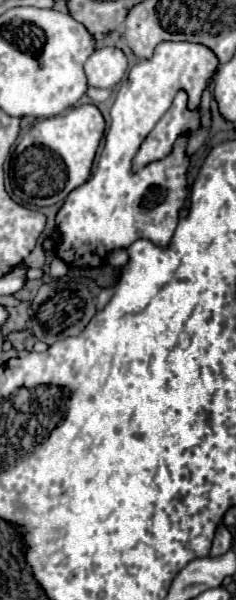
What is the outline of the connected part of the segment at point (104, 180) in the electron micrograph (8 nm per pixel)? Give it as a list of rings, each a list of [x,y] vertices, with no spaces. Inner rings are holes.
[[[163,41],[155,47],[155,55],[151,59],[137,63],[129,71],[127,79],[123,81],[123,85],[117,93],[115,103],[111,107],[111,125],[105,135],[105,149],[99,157],[95,173],[91,175],[91,179],[87,183],[83,183],[81,187],[73,189],[67,195],[65,203],[61,205],[61,209],[55,215],[55,233],[57,233],[55,255],[63,263],[75,265],[75,267],[101,267],[103,259],[107,257],[109,251],[125,249],[131,243],[135,243],[135,239],[151,239],[151,243],[155,243],[157,247],[167,247],[167,243],[171,243],[171,235],[179,221],[179,211],[189,195],[189,187],[187,187],[187,169],[191,165],[191,155],[187,153],[189,133],[181,135],[175,141],[175,147],[171,149],[171,155],[167,155],[167,159],[147,163],[147,167],[139,167],[135,171],[133,157],[135,157],[135,151],[139,151],[143,139],[153,131],[155,123],[165,115],[165,111],[167,111],[171,99],[177,95],[177,91],[187,91],[191,107],[199,107],[201,95],[207,87],[207,81],[215,75],[217,65],[219,63],[217,63],[217,57],[213,55],[213,51],[203,45]]]

